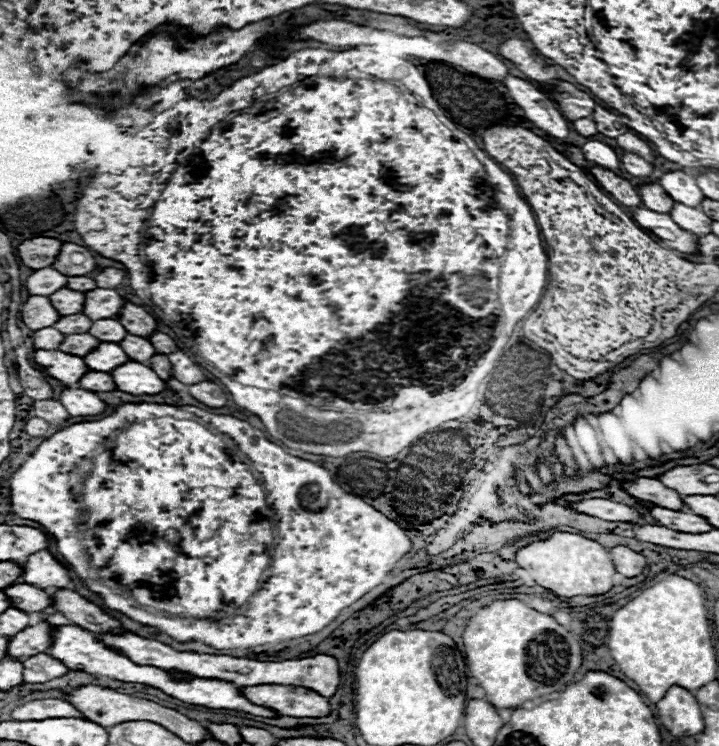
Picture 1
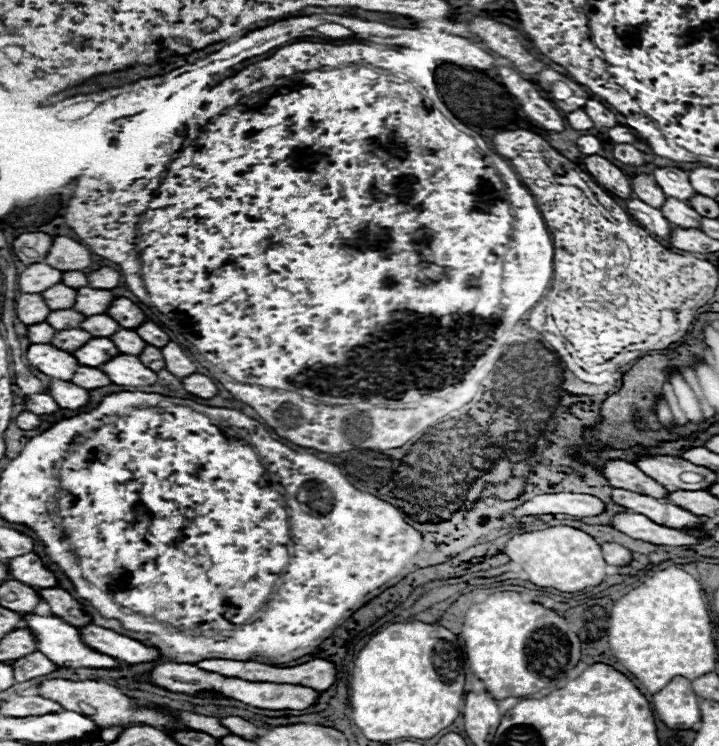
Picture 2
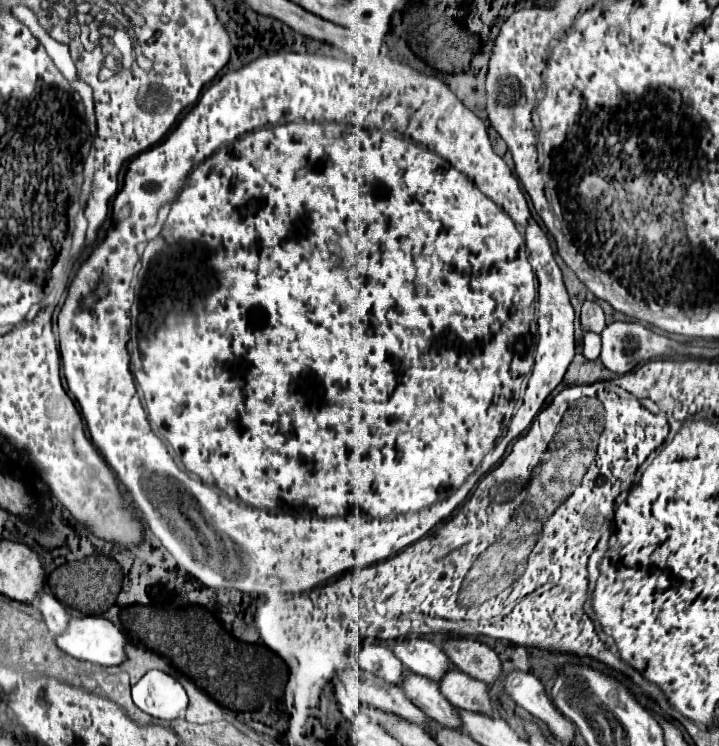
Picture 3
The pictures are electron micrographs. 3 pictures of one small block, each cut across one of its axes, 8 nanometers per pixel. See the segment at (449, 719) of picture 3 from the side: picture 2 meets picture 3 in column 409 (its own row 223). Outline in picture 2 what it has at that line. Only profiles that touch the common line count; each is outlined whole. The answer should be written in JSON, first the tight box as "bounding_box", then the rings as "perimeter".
{"bounding_box":[660,198,700,228],"perimeter":[[[666,198],[664,206],[660,208],[664,218],[668,218],[668,222],[684,226],[684,228],[700,228],[700,214],[696,210],[692,210],[686,202],[680,202],[676,198]]]}

